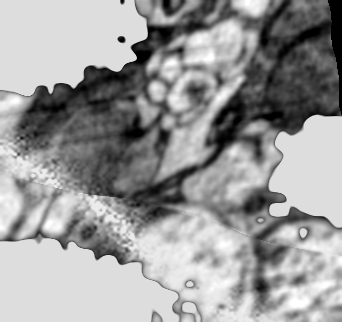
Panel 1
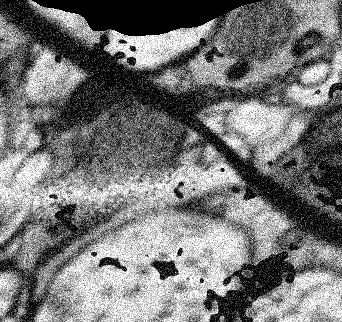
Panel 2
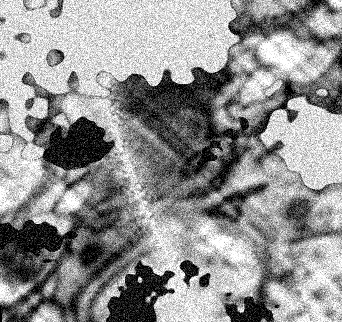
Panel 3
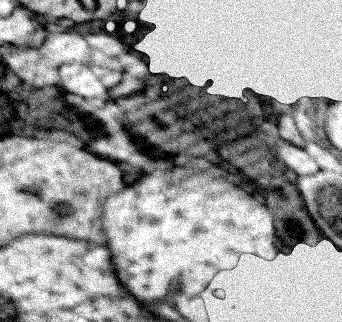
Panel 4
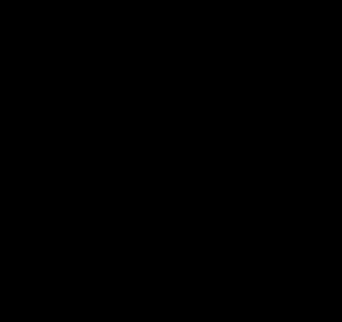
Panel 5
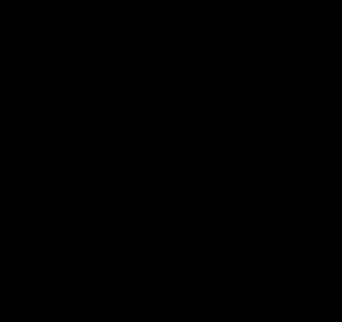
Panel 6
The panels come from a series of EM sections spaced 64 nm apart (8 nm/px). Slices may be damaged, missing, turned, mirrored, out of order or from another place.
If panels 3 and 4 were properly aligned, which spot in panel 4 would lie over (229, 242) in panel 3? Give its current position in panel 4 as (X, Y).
(133, 207)

